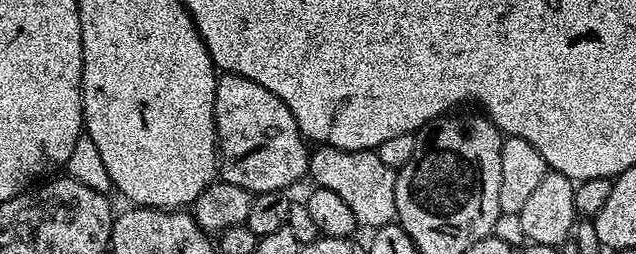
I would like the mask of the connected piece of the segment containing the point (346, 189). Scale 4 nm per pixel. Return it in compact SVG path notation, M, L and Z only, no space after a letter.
M317 146L309 157L308 175L313 176L313 184L318 188L335 190L347 206L351 206L351 214L355 214L358 225L362 229L376 230L394 223L397 218L395 206L395 182L397 172L383 166L379 162L376 151L352 152L328 146Z

